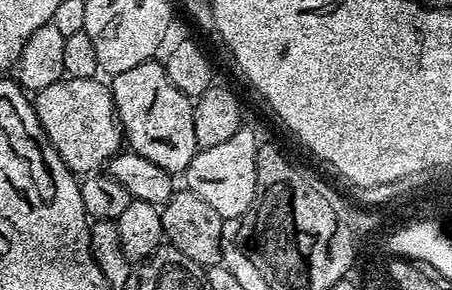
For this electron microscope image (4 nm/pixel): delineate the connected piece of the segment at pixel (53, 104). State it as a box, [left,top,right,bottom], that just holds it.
[33,77,125,177]

